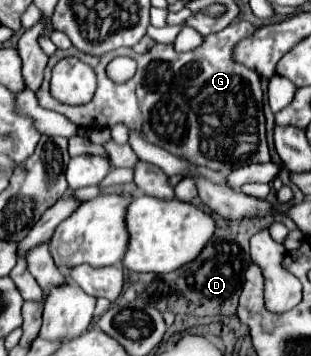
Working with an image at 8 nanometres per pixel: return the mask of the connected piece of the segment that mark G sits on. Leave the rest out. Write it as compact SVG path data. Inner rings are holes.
M237 21L225 27L221 33L205 37L205 43L193 51L177 53L173 45L157 43L149 53L137 55L131 49L117 49L105 57L89 57L87 53L77 51L75 47L67 51L57 51L49 57L45 81L37 91L41 107L65 115L71 123L79 127L113 127L123 121L127 127L139 127L143 137L167 149L171 155L185 159L199 167L221 167L221 163L267 163L269 149L265 141L265 117L263 117L263 91L261 77L255 69L235 61L235 47L255 33L255 25L249 21ZM127 55L137 61L137 73L125 81L115 83L109 79L105 67L115 57ZM65 57L77 57L83 63L91 65L97 75L97 93L95 99L87 105L65 105L57 101L49 91L49 73L57 61ZM113 91L133 91L141 109L141 119L137 125L137 113L119 111L119 103L113 117Z

